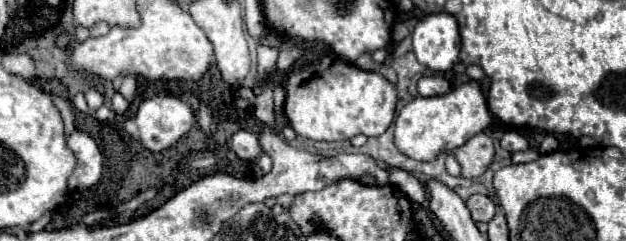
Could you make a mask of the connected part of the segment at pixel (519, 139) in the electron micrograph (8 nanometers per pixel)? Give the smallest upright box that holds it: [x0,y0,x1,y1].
[501,131,529,153]

